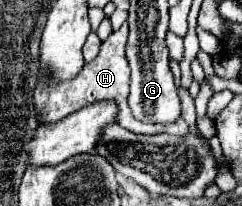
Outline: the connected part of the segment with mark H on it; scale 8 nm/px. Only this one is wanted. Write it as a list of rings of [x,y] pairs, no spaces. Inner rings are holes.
[[[124,22],[120,26],[120,30],[112,32],[100,46],[100,52],[98,56],[92,60],[92,62],[86,62],[82,66],[82,72],[72,78],[72,80],[66,80],[66,82],[52,82],[46,72],[42,74],[38,70],[38,82],[36,82],[36,90],[34,90],[34,106],[36,106],[36,118],[38,118],[38,124],[48,124],[48,122],[58,122],[62,118],[66,118],[68,114],[84,108],[84,106],[90,106],[94,102],[100,102],[100,100],[112,100],[116,102],[118,106],[118,116],[116,116],[116,122],[134,132],[134,134],[160,134],[160,132],[168,132],[168,134],[186,134],[188,132],[188,124],[178,118],[176,122],[170,122],[170,124],[146,124],[146,122],[140,122],[132,116],[130,108],[127,103],[130,88],[130,67],[128,60],[126,60],[126,54],[124,54],[124,46],[126,46],[126,38],[128,38],[128,22]]]

